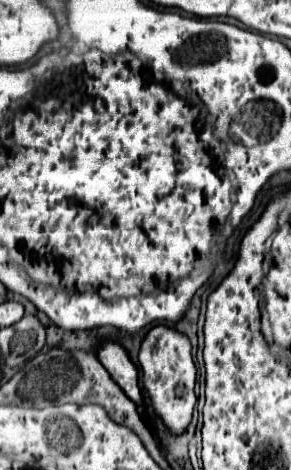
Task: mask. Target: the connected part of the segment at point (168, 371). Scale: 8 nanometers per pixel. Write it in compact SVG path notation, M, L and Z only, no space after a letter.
M163 324L153 326L143 338L143 344L139 350L139 366L143 374L143 386L149 394L153 410L161 416L161 420L167 424L167 428L173 434L181 434L191 422L191 414L197 404L197 396L195 396L197 368L191 358L189 338L175 328L169 328Z

